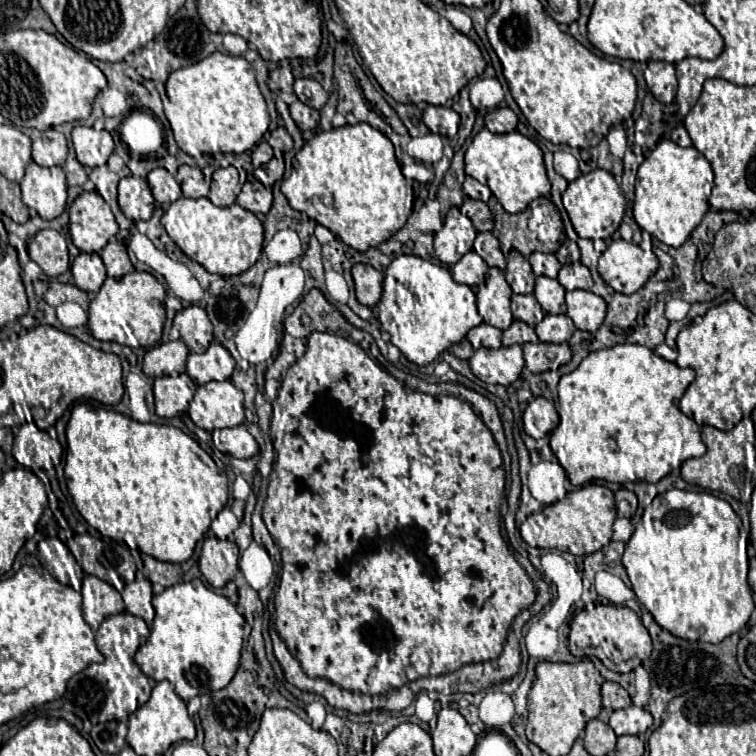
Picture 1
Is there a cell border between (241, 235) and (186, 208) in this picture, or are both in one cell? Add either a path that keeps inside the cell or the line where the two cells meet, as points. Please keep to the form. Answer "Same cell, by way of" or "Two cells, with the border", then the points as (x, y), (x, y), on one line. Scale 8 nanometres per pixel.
Same cell, by way of (210, 227)

